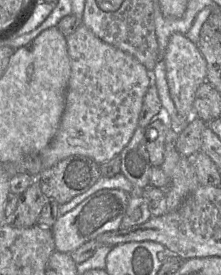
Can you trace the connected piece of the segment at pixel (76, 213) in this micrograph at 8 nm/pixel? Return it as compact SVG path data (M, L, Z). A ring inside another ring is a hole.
M102 189L85 199L71 211L59 216L51 227L55 249L70 254L84 243L94 240L98 235L120 229L129 200L130 195L123 190Z

